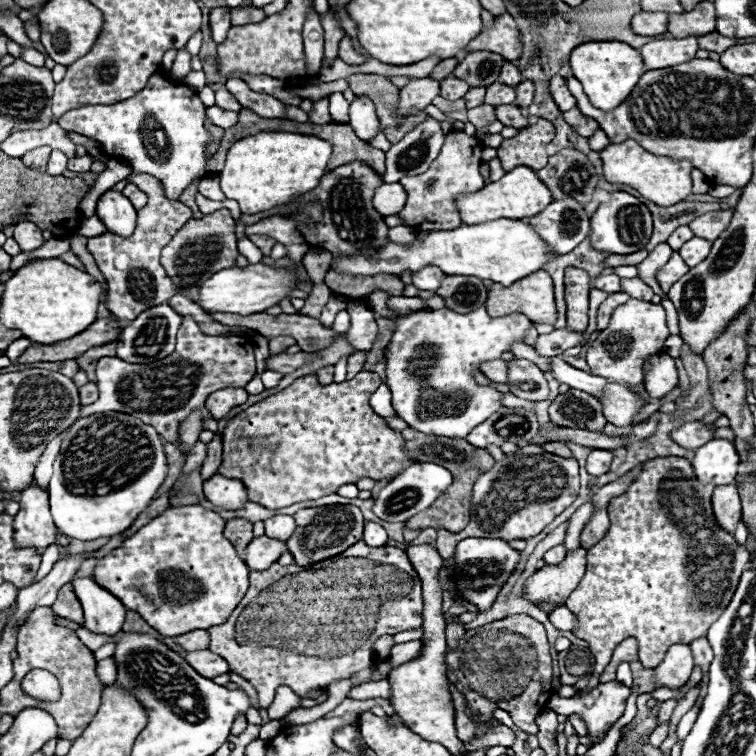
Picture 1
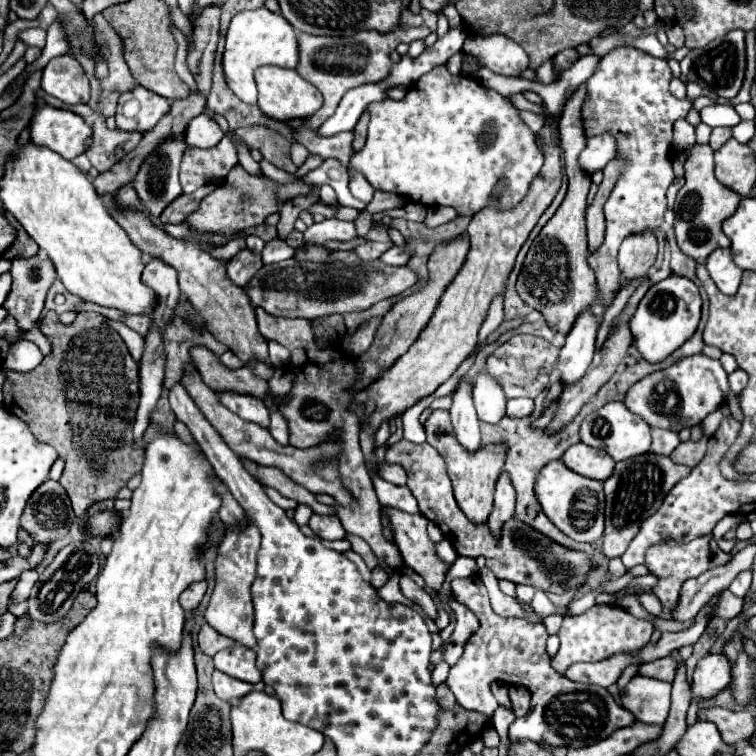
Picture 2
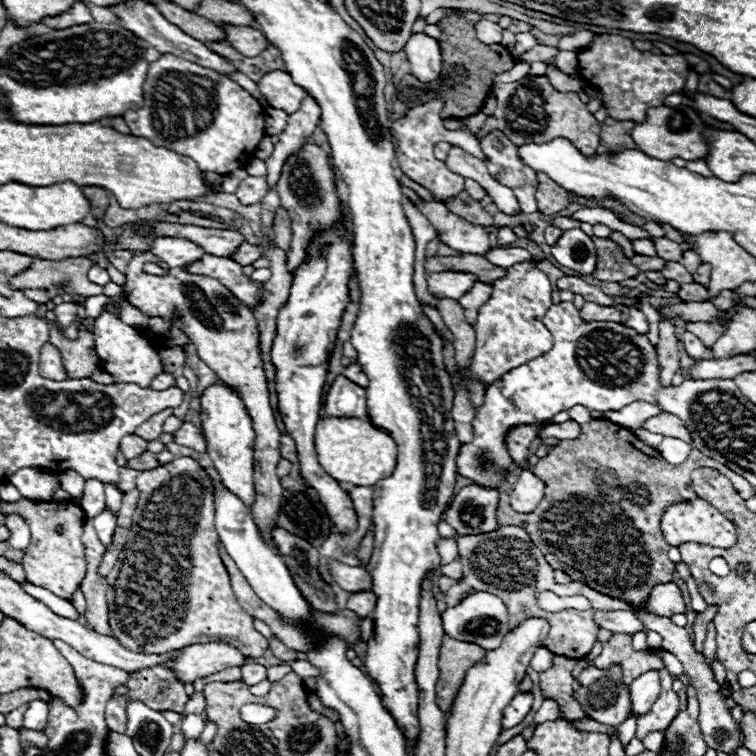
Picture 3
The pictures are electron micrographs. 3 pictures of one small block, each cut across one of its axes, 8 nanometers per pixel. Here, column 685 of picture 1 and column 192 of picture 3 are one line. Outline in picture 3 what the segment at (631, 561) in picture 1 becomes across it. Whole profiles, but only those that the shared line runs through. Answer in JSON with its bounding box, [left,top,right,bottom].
[106,456,268,660]

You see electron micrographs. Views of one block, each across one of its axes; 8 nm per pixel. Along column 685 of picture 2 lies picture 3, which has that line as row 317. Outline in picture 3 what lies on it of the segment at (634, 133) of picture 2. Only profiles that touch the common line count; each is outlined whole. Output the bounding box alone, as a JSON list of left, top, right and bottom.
[94,312,164,388]

